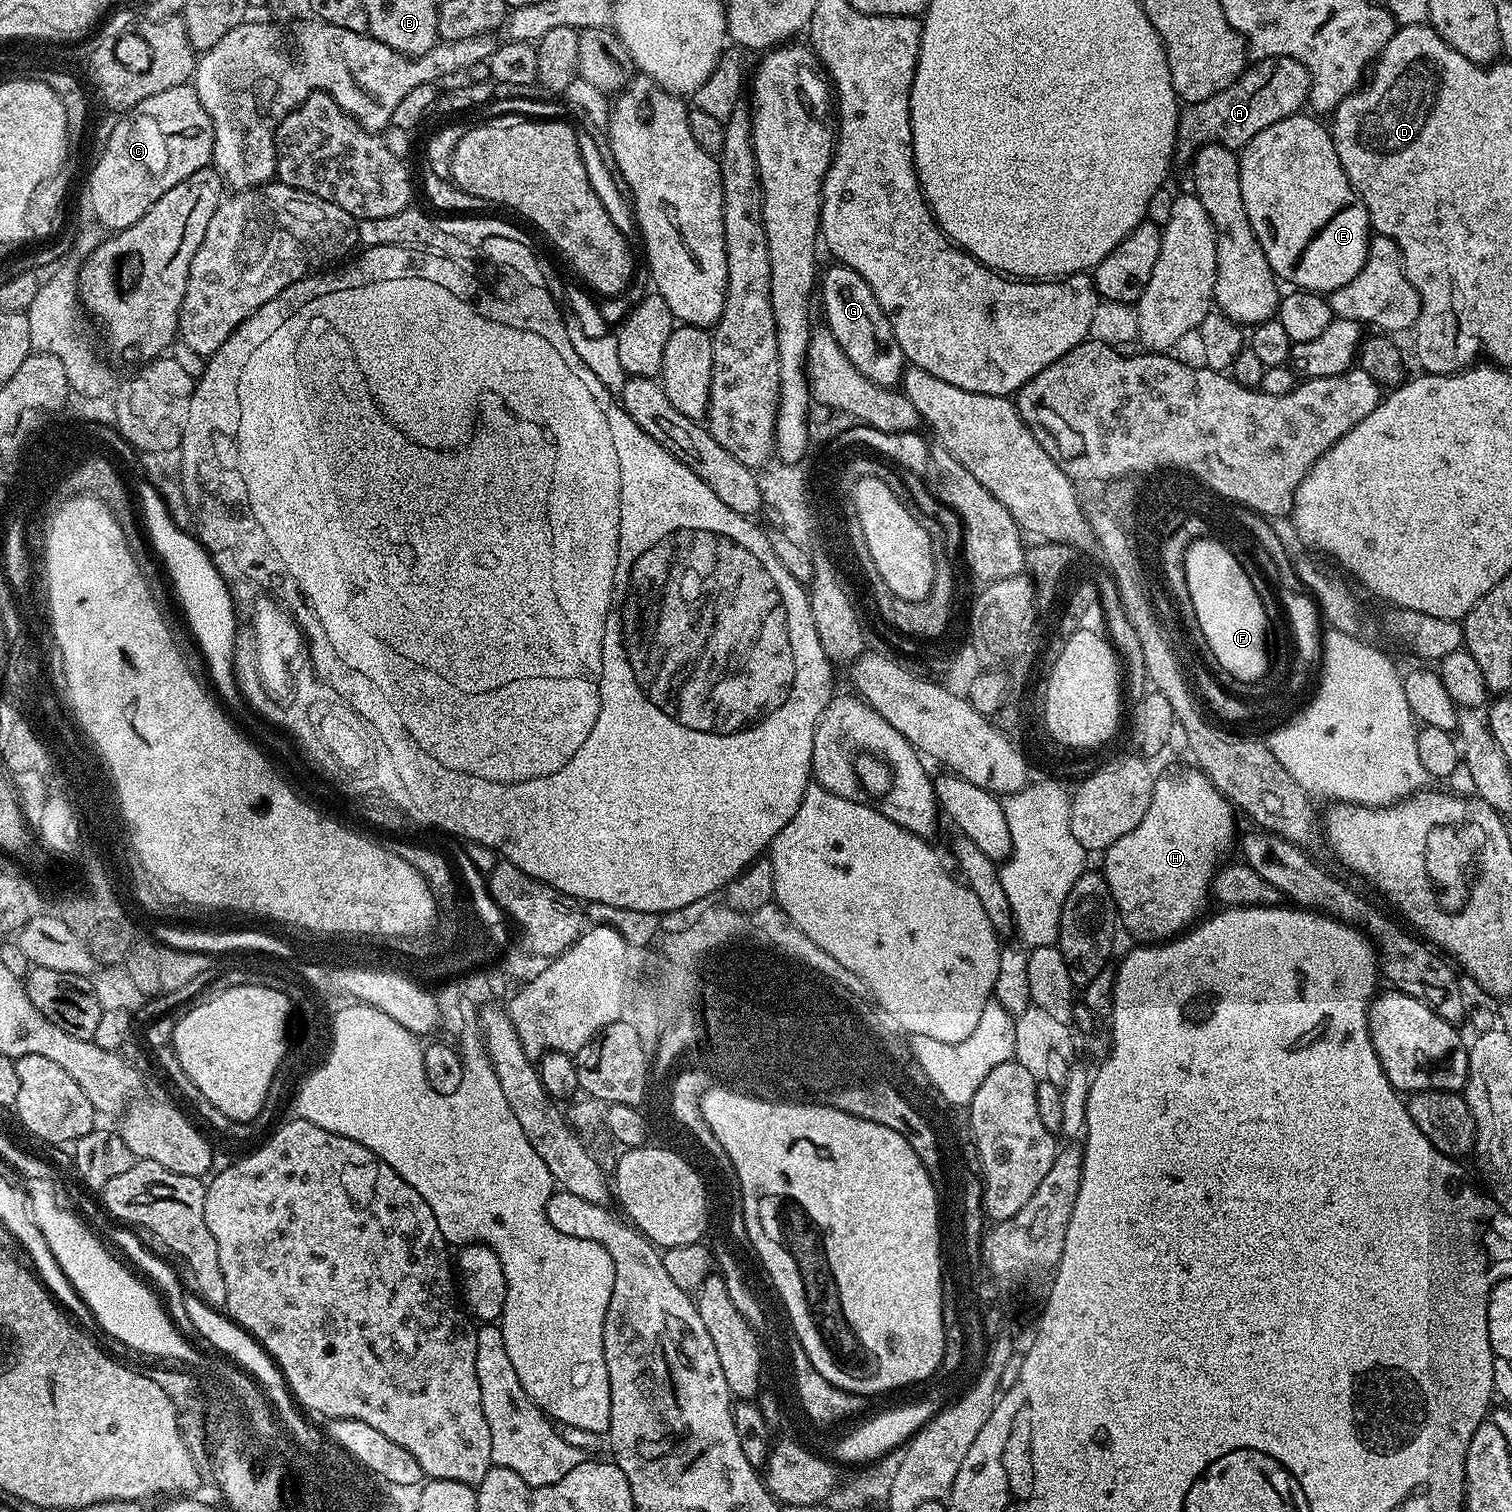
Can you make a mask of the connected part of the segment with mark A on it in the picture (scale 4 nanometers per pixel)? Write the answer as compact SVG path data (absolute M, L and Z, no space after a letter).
M1277 56L1271 61L1268 73L1260 80L1260 72L1253 66L1245 67L1241 76L1214 98L1206 98L1206 102L1185 107L1180 118L1180 127L1176 130L1176 156L1191 161L1197 150L1204 144L1221 144L1233 150L1242 150L1254 138L1254 134L1262 134L1266 126L1274 126L1274 122L1282 122L1282 118L1290 118L1301 111L1300 107L1308 104L1308 91L1312 85L1312 79L1308 76L1306 66L1289 56Z

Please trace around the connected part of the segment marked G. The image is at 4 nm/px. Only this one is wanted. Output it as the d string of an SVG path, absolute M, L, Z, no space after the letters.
M839 262L831 266L833 268L825 272L823 269L818 280L818 300L824 303L823 323L845 351L846 358L866 379L880 388L895 389L906 371L906 361L902 346L898 346L898 338L894 338L888 315L882 306L878 306L878 298L874 298L874 290L870 290L862 274Z

